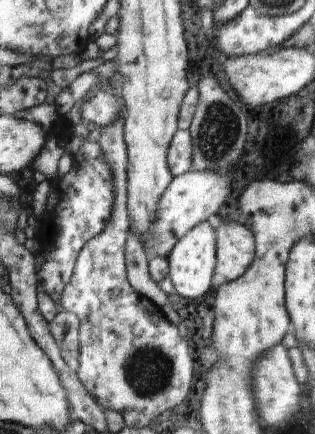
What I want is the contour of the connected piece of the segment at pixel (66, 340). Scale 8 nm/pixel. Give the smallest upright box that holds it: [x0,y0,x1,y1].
[49,310,79,373]

